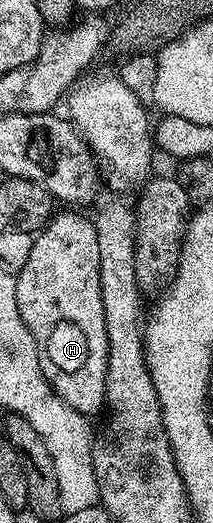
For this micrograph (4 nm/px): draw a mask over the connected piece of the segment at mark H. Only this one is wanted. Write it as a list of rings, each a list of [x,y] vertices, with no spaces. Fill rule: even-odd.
[[[70,211],[74,213],[55,212],[45,229],[41,230],[34,237],[32,251],[28,251],[28,263],[17,273],[18,282],[16,283],[16,303],[20,311],[20,319],[28,327],[28,331],[34,340],[34,346],[38,348],[38,362],[42,368],[42,374],[54,388],[54,392],[68,403],[76,411],[87,415],[93,413],[101,414],[106,404],[106,376],[108,375],[108,327],[104,327],[104,299],[100,299],[100,243],[96,243],[96,227],[89,216],[81,217],[81,212]]]

